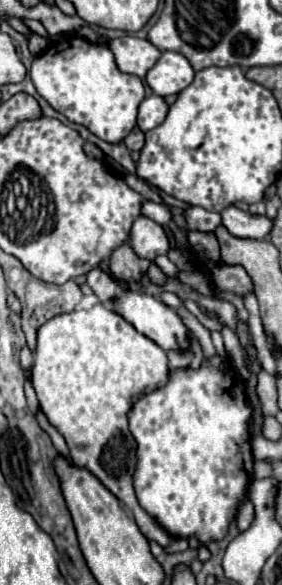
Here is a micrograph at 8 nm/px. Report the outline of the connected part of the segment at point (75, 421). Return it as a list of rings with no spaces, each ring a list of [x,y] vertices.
[[[95,294],[84,295],[73,313],[53,317],[37,333],[33,387],[43,413],[47,415],[49,423],[55,425],[57,431],[65,437],[75,465],[89,469],[127,507],[139,531],[149,541],[159,543],[163,549],[171,545],[173,537],[135,499],[133,475],[137,467],[137,453],[135,453],[137,441],[129,431],[127,415],[139,397],[165,387],[169,377],[171,377],[171,367],[167,353],[159,349],[159,345],[155,345],[151,339],[141,335],[129,321],[125,321],[117,311],[114,311],[113,307],[101,303]]]

